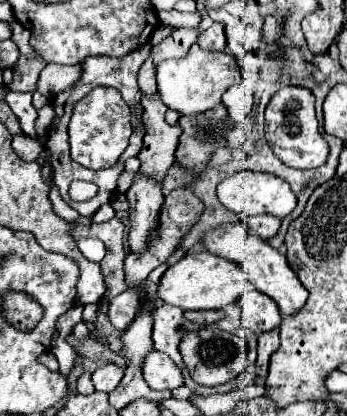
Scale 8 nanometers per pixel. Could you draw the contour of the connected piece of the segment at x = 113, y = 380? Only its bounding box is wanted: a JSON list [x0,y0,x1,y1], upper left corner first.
[92,363,124,393]

